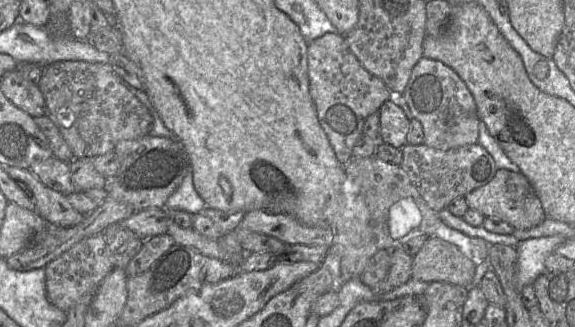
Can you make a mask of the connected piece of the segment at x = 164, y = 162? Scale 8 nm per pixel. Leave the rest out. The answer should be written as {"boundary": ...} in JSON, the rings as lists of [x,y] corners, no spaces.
{"boundary":[[[146,135],[118,142],[114,151],[121,165],[117,174],[107,179],[104,189],[108,197],[128,203],[135,211],[164,208],[169,196],[191,171],[189,156],[177,139]]]}

